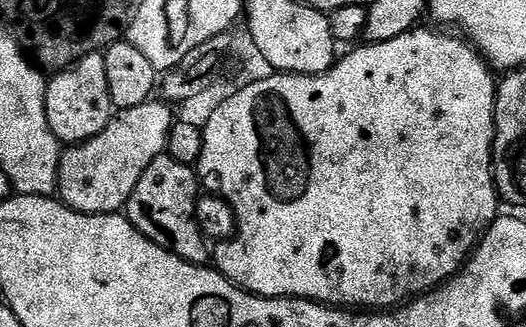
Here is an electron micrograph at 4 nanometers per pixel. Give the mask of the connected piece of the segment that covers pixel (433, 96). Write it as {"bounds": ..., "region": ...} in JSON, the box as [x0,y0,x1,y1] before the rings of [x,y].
{"bounds":[197,27,501,311],"region":[[[416,27],[416,28],[414,28],[414,29],[410,29],[410,30],[409,30],[409,32],[408,32],[408,33],[406,33],[406,34],[405,34],[405,35],[397,35],[397,39],[389,39],[389,40],[388,40],[388,41],[372,41],[372,42],[370,42],[370,43],[363,43],[363,44],[360,44],[360,45],[359,45],[359,46],[358,46],[358,47],[355,47],[355,48],[359,48],[359,47],[360,47],[360,49],[355,49],[355,50],[353,50],[353,51],[352,51],[352,53],[347,53],[347,54],[345,54],[345,55],[344,55],[344,57],[343,57],[343,54],[342,54],[342,56],[340,56],[340,57],[339,57],[339,58],[338,58],[338,60],[336,60],[336,62],[335,62],[335,65],[334,65],[334,67],[332,67],[332,69],[331,69],[331,70],[330,70],[330,71],[328,71],[328,72],[327,72],[327,73],[318,73],[318,74],[317,74],[317,75],[313,75],[313,76],[312,76],[312,77],[306,77],[306,76],[305,76],[305,75],[301,75],[301,74],[300,74],[300,73],[281,73],[281,72],[276,72],[276,73],[275,73],[275,74],[274,74],[274,76],[273,76],[273,77],[271,77],[271,78],[267,78],[267,79],[262,79],[262,81],[260,81],[260,82],[255,82],[255,83],[253,83],[253,84],[252,84],[252,85],[247,85],[247,86],[245,86],[245,87],[243,87],[243,88],[239,88],[239,90],[238,90],[238,91],[237,91],[237,93],[236,93],[236,94],[235,94],[235,95],[233,95],[233,97],[232,97],[232,98],[231,98],[231,99],[229,99],[229,101],[228,101],[228,102],[225,102],[225,103],[223,103],[223,104],[222,104],[222,105],[221,105],[221,107],[219,107],[219,108],[217,108],[217,111],[215,111],[215,112],[214,112],[214,114],[213,114],[213,117],[212,117],[212,118],[211,118],[211,119],[209,119],[209,121],[208,121],[208,123],[207,123],[207,125],[206,125],[206,126],[204,126],[204,127],[203,127],[203,128],[202,128],[202,130],[203,130],[203,146],[202,146],[202,147],[201,147],[201,159],[200,159],[200,160],[199,160],[199,163],[198,163],[198,166],[197,166],[197,176],[198,176],[198,178],[199,178],[199,180],[200,180],[200,182],[201,182],[201,185],[202,185],[202,188],[203,188],[203,189],[204,189],[204,190],[206,190],[206,192],[207,192],[207,193],[208,193],[208,194],[214,194],[214,195],[216,195],[216,197],[223,197],[223,198],[224,198],[224,200],[226,200],[226,201],[227,201],[227,202],[228,202],[228,204],[230,204],[230,205],[231,205],[231,206],[232,206],[232,208],[233,208],[233,209],[234,209],[234,211],[235,211],[235,219],[236,219],[236,220],[237,220],[237,221],[238,221],[238,228],[237,228],[237,235],[235,235],[235,236],[233,236],[233,237],[231,237],[231,239],[230,239],[230,240],[220,240],[220,241],[219,241],[219,242],[218,242],[218,244],[216,244],[216,245],[215,245],[215,246],[214,246],[214,249],[213,249],[213,265],[214,265],[214,268],[216,268],[216,269],[218,269],[218,270],[219,270],[219,272],[220,272],[220,273],[222,273],[222,274],[223,274],[223,276],[225,276],[225,277],[227,277],[227,278],[229,278],[229,280],[230,280],[230,281],[231,281],[231,282],[233,282],[233,283],[234,283],[234,285],[237,285],[237,286],[239,286],[239,288],[241,288],[241,289],[246,289],[246,290],[247,290],[247,292],[249,292],[249,293],[256,293],[256,295],[258,295],[258,297],[298,297],[298,298],[299,298],[299,300],[300,300],[300,301],[318,301],[318,302],[320,302],[320,303],[322,303],[322,304],[324,304],[324,305],[326,305],[326,306],[328,306],[328,307],[358,307],[358,308],[359,308],[359,309],[360,309],[360,310],[363,310],[363,311],[390,311],[390,310],[392,310],[392,309],[394,309],[394,308],[396,308],[396,307],[398,307],[398,306],[400,306],[400,305],[402,305],[402,304],[404,304],[404,302],[406,302],[406,301],[407,301],[407,300],[408,300],[408,299],[414,299],[414,298],[416,298],[416,297],[418,297],[418,296],[420,296],[420,295],[422,295],[422,294],[424,294],[424,293],[430,293],[430,292],[431,292],[431,290],[432,290],[432,289],[438,289],[438,288],[439,288],[439,286],[440,286],[440,285],[442,285],[442,284],[443,284],[443,282],[444,282],[444,281],[449,281],[449,280],[451,280],[451,278],[452,278],[452,277],[454,277],[454,276],[455,276],[455,274],[456,274],[456,273],[458,273],[458,272],[459,272],[459,270],[460,270],[460,269],[462,269],[462,268],[463,268],[463,266],[464,266],[464,265],[466,265],[466,264],[467,264],[467,259],[468,259],[468,257],[470,257],[470,256],[471,256],[471,254],[472,254],[472,252],[473,252],[473,250],[474,250],[474,248],[475,248],[475,246],[476,246],[476,245],[478,245],[478,244],[479,244],[479,238],[480,238],[480,237],[482,237],[482,236],[483,236],[483,234],[484,234],[484,233],[486,233],[486,232],[487,232],[487,229],[488,229],[488,227],[490,227],[490,226],[491,226],[491,224],[492,224],[492,223],[493,223],[493,222],[494,222],[494,221],[495,221],[495,218],[496,218],[496,217],[498,217],[498,216],[500,216],[500,213],[501,213],[501,209],[499,209],[499,205],[500,205],[500,206],[501,206],[501,198],[500,198],[500,195],[499,195],[499,191],[498,191],[498,189],[496,189],[496,188],[495,188],[495,171],[494,171],[494,168],[493,168],[493,150],[494,150],[494,147],[495,147],[495,95],[496,95],[496,92],[497,92],[497,77],[494,77],[494,75],[495,75],[495,76],[496,76],[496,74],[495,74],[495,73],[494,73],[494,72],[493,72],[493,69],[492,69],[492,66],[491,66],[491,65],[490,65],[490,64],[489,64],[489,62],[488,62],[488,60],[487,60],[487,58],[486,58],[486,57],[484,57],[484,56],[483,56],[483,54],[482,54],[482,53],[480,53],[480,52],[479,52],[479,50],[478,50],[478,49],[476,49],[476,48],[475,48],[475,46],[474,46],[474,45],[472,45],[472,44],[471,44],[471,42],[470,42],[470,41],[468,41],[468,40],[466,40],[466,39],[464,39],[464,38],[463,38],[463,37],[462,37],[462,36],[459,36],[459,35],[454,35],[454,36],[455,36],[455,37],[450,37],[450,35],[449,35],[449,34],[447,34],[447,33],[450,33],[450,32],[447,32],[447,31],[439,31],[439,32],[443,32],[443,33],[434,33],[434,31],[433,31],[433,30],[431,30],[431,29],[423,29],[423,28],[424,28],[424,27]]]}

